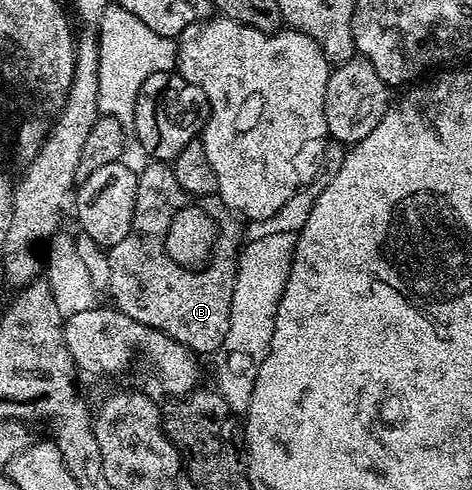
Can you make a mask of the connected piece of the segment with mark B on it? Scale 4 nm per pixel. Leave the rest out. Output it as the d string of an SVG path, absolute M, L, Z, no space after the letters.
M149 162L145 169L137 172L137 193L135 194L135 214L131 218L131 230L127 230L127 238L114 248L108 249L110 260L110 282L108 295L113 295L112 307L127 314L135 322L143 322L143 326L159 330L175 342L190 348L195 354L201 352L216 353L218 346L227 338L227 330L231 322L231 302L237 277L237 257L243 244L243 224L224 204L214 202L208 205L208 212L217 221L217 241L215 242L215 259L207 269L199 269L195 274L184 271L171 260L167 254L166 225L171 224L175 210L186 207L187 197L183 189L175 182L172 167L165 162Z

